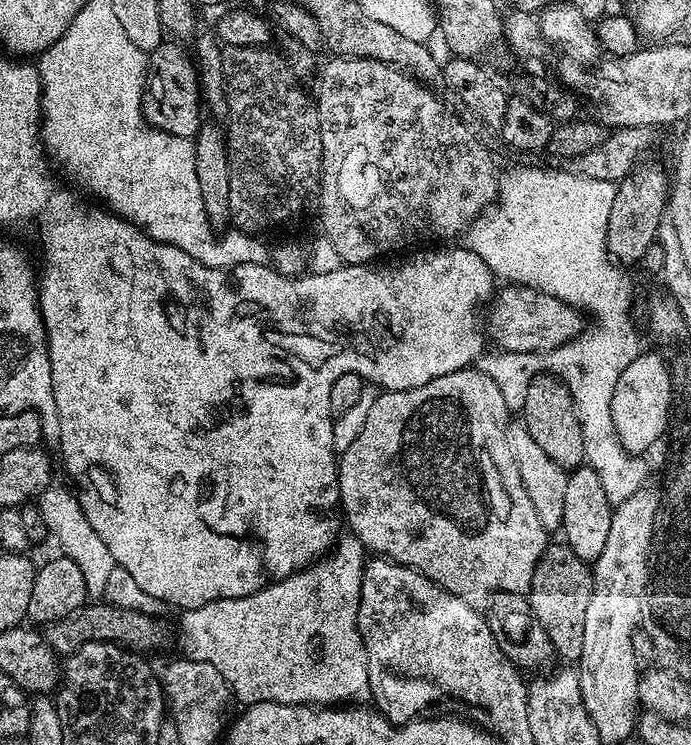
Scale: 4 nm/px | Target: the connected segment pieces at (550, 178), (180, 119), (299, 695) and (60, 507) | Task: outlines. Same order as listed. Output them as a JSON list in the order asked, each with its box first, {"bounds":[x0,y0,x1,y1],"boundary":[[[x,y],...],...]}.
[{"bounds":[466,168,649,504],"boundary":[[[516,168],[499,177],[498,195],[495,204],[485,208],[480,217],[468,227],[466,247],[492,272],[493,277],[500,276],[509,285],[520,285],[553,295],[554,298],[569,304],[581,313],[592,315],[596,325],[585,327],[573,340],[566,341],[560,348],[539,354],[512,353],[501,350],[485,351],[477,358],[475,368],[502,393],[502,402],[510,410],[523,409],[526,402],[526,390],[532,379],[540,373],[558,376],[562,383],[568,385],[574,398],[578,422],[582,426],[584,439],[584,459],[587,467],[592,468],[602,481],[602,490],[611,504],[626,502],[635,492],[649,483],[648,468],[637,453],[628,451],[618,438],[612,413],[614,386],[622,378],[622,370],[642,355],[640,336],[636,333],[636,324],[632,321],[632,280],[623,272],[621,265],[610,255],[608,250],[608,223],[610,206],[614,206],[616,184],[602,184],[594,178],[579,176],[577,172],[551,172],[548,168]]]},{"bounds":[142,42,202,138],"boundary":[[[161,42],[153,52],[147,53],[148,77],[144,79],[144,102],[142,107],[144,109],[145,120],[153,128],[162,130],[166,134],[192,138],[195,137],[202,123],[202,117],[200,117],[200,106],[202,110],[202,89],[200,87],[198,68],[194,63],[193,57],[189,53],[188,57],[179,47],[183,48],[176,42]]]},{"bounds":[180,532,371,706],"boundary":[[[351,532],[343,533],[336,543],[336,549],[331,554],[308,565],[301,572],[294,572],[285,580],[276,580],[267,584],[262,590],[254,594],[246,594],[242,598],[226,598],[215,600],[206,606],[187,609],[180,620],[180,640],[184,643],[183,655],[190,660],[210,662],[222,678],[230,686],[233,697],[241,700],[241,705],[247,706],[258,702],[278,702],[279,704],[311,704],[313,706],[340,706],[343,704],[364,704],[371,699],[369,690],[369,659],[366,655],[365,643],[362,642],[361,632],[358,630],[358,606],[361,604],[362,578],[366,563],[366,549],[361,540]]]},{"bounds":[38,482,118,597],"boundary":[[[53,482],[45,492],[40,493],[38,507],[51,539],[53,541],[56,539],[60,543],[59,551],[70,557],[74,566],[78,566],[78,570],[82,570],[82,578],[86,578],[86,590],[89,597],[103,597],[110,574],[114,573],[118,565],[116,559],[110,554],[110,549],[106,547],[106,542],[102,542],[94,526],[86,522],[86,514],[82,510],[80,499],[76,497],[75,491],[71,487],[63,488],[60,482]]]}]

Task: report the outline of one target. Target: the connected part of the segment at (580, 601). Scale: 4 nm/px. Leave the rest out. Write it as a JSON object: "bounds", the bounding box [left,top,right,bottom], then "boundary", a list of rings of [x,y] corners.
{"bounds":[526,542,593,662],"boundary":[[[563,542],[549,543],[545,548],[542,558],[536,563],[534,578],[530,582],[526,593],[528,606],[532,616],[546,630],[546,638],[550,638],[553,653],[557,657],[561,656],[561,661],[576,662],[579,661],[582,654],[582,645],[586,634],[586,610],[590,607],[590,594],[592,593],[593,569],[574,550],[570,550],[567,544]]]}

